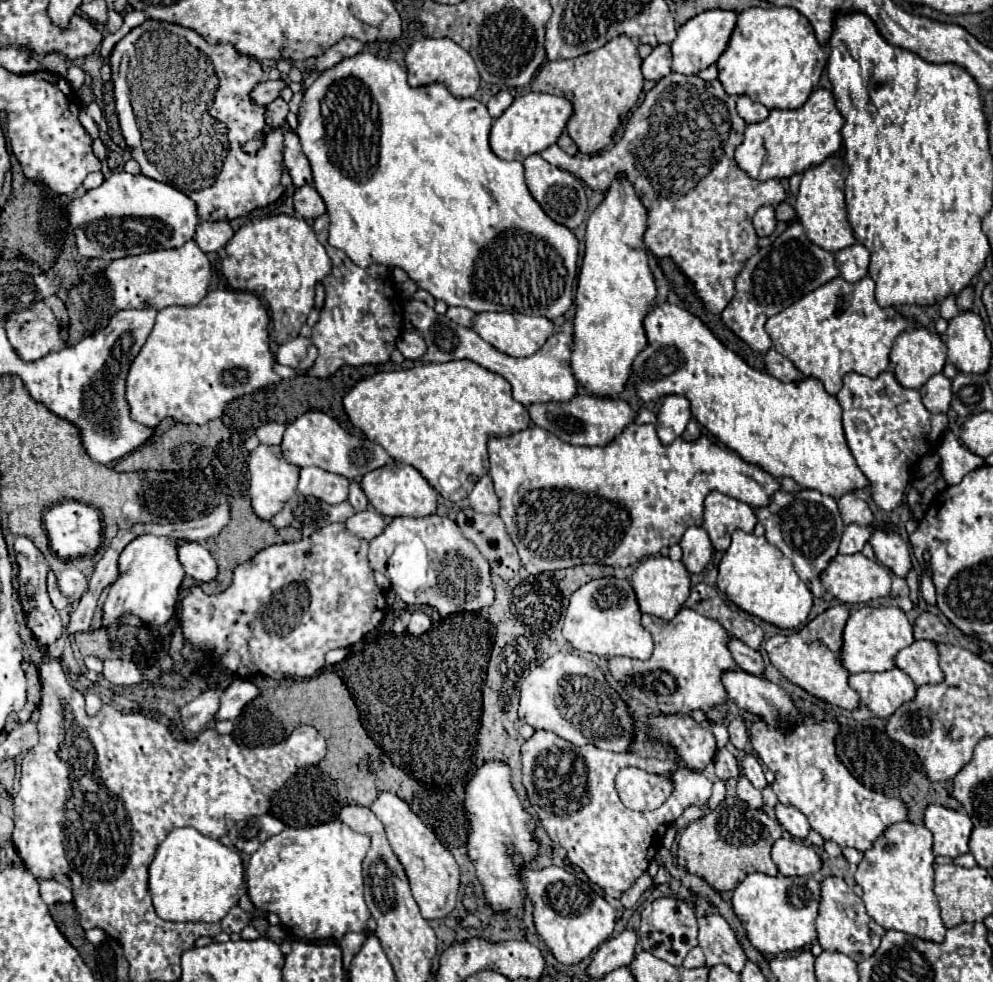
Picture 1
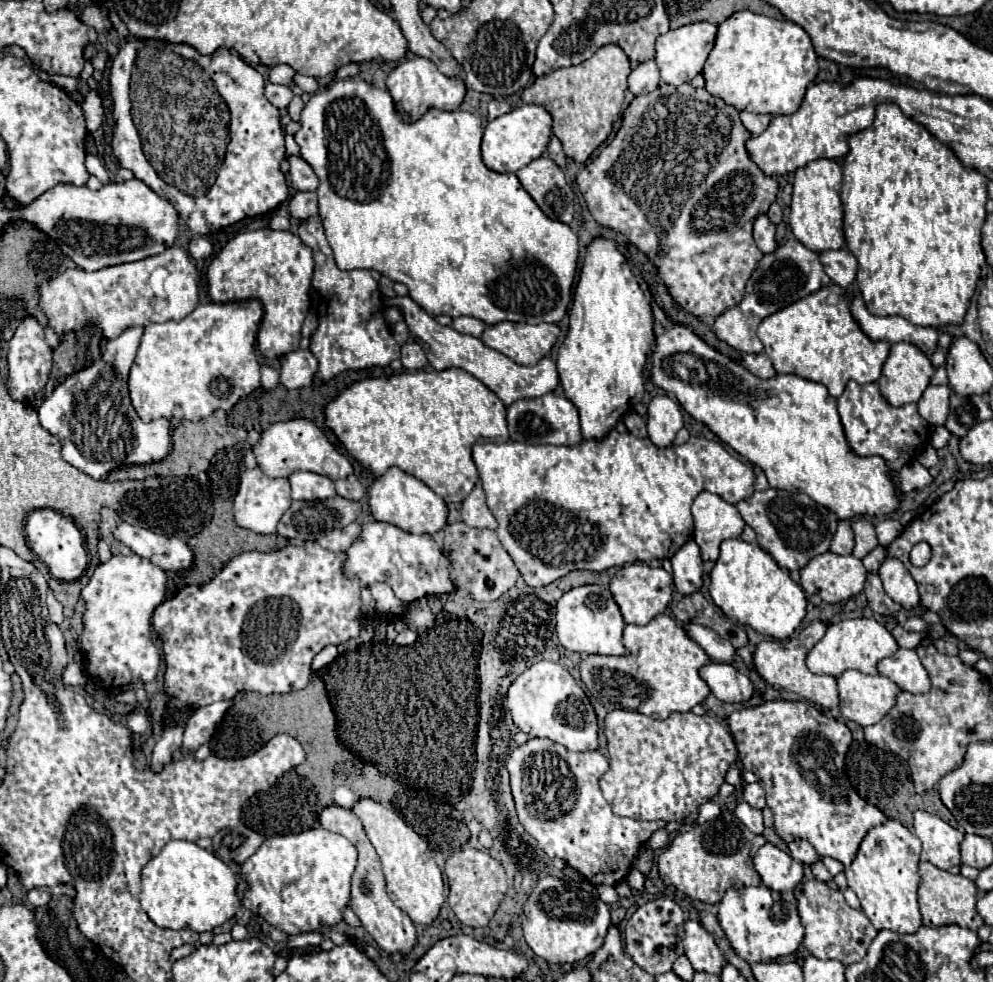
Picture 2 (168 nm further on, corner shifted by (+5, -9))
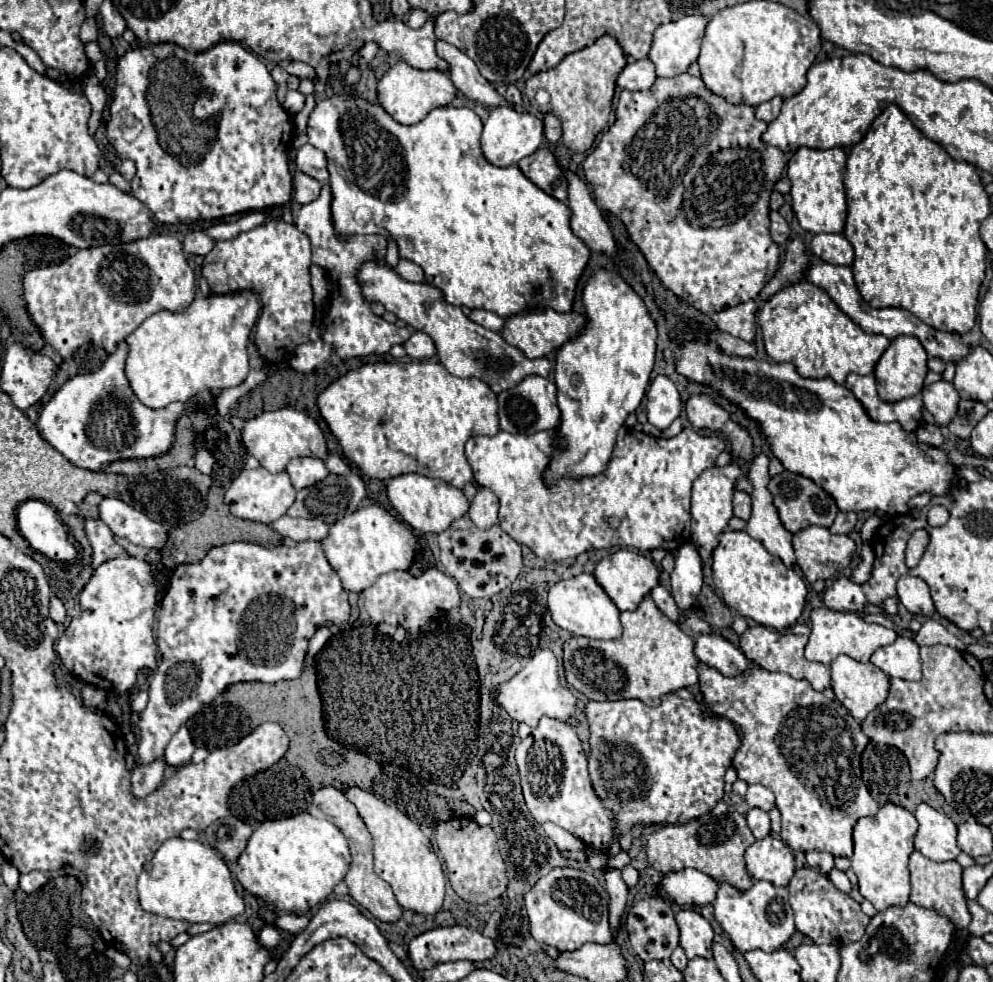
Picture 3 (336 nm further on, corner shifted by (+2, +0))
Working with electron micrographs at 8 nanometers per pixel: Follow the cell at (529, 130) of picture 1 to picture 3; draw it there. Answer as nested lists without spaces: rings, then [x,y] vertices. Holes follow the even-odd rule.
[[[497,107],[491,111],[489,119],[483,125],[481,149],[485,159],[497,167],[509,167],[519,163],[523,157],[535,153],[543,143],[543,121],[533,113],[517,113],[509,107]]]

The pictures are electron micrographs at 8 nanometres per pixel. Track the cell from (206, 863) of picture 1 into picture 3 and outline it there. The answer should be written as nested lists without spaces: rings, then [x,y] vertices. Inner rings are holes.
[[[181,837],[167,839],[153,855],[153,859],[143,865],[137,881],[137,893],[145,911],[187,923],[223,925],[239,917],[245,909],[219,851],[207,843],[185,841]]]

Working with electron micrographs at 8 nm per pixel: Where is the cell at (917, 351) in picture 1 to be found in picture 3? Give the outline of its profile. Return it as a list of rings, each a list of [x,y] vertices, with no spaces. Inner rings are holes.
[[[905,335],[893,339],[875,365],[875,379],[877,379],[877,391],[881,401],[895,403],[905,397],[913,397],[921,393],[925,375],[927,375],[927,353],[923,345],[919,343],[919,339],[905,337]]]

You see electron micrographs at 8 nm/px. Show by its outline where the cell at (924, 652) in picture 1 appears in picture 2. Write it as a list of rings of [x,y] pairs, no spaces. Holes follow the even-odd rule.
[[[900,648],[894,656],[878,664],[878,672],[898,684],[900,690],[910,694],[926,694],[930,690],[930,676],[922,666],[916,650]]]

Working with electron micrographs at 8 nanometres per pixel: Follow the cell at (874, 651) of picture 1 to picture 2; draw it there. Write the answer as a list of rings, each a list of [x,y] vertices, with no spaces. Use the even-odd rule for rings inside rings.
[[[846,618],[828,626],[824,638],[808,652],[808,668],[814,674],[830,674],[838,678],[846,670],[858,670],[862,674],[878,674],[878,662],[892,656],[898,644],[892,632],[874,618]]]

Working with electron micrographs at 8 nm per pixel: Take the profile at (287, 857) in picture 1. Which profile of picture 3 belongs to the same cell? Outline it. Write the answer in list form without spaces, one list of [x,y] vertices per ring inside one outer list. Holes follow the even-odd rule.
[[[297,813],[257,825],[235,869],[245,891],[283,911],[305,911],[323,903],[349,871],[351,855],[343,833],[327,819]]]

